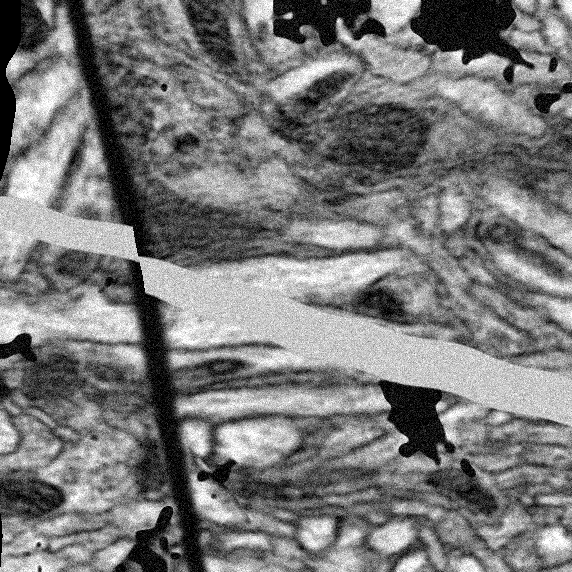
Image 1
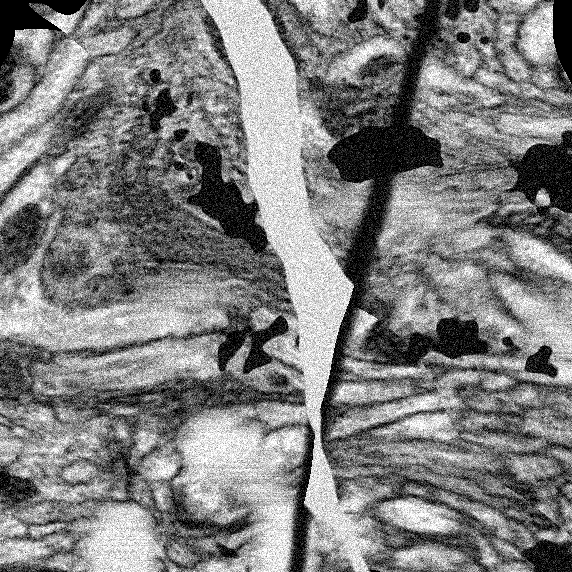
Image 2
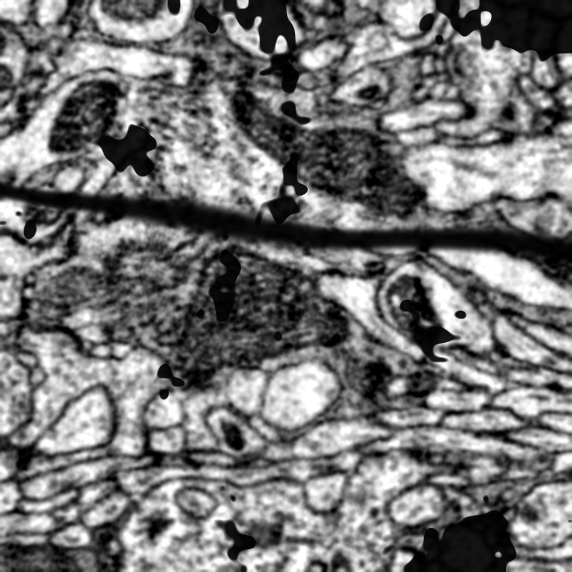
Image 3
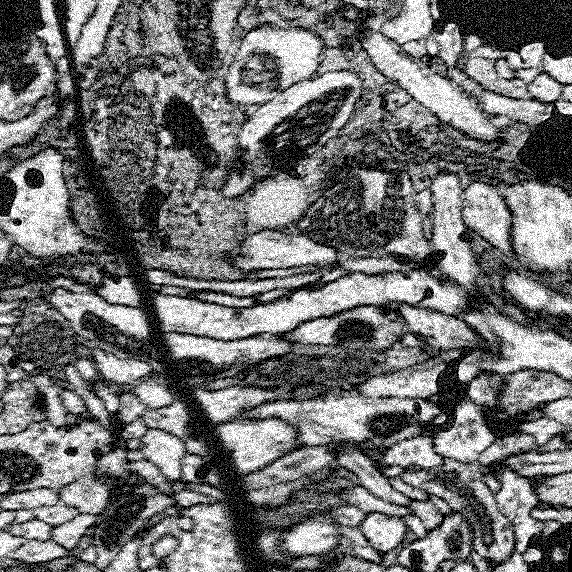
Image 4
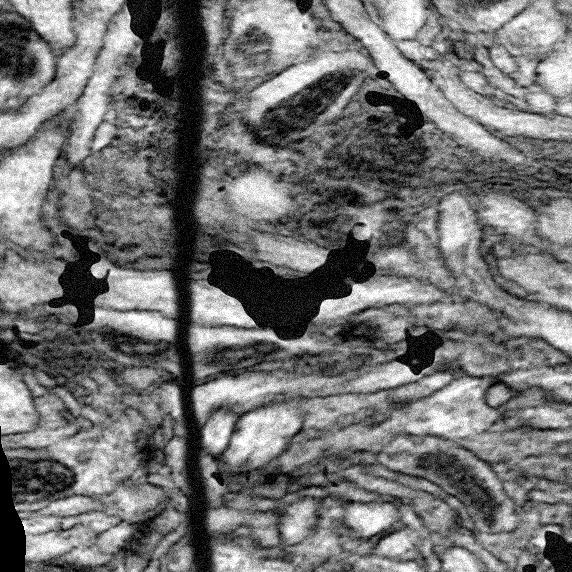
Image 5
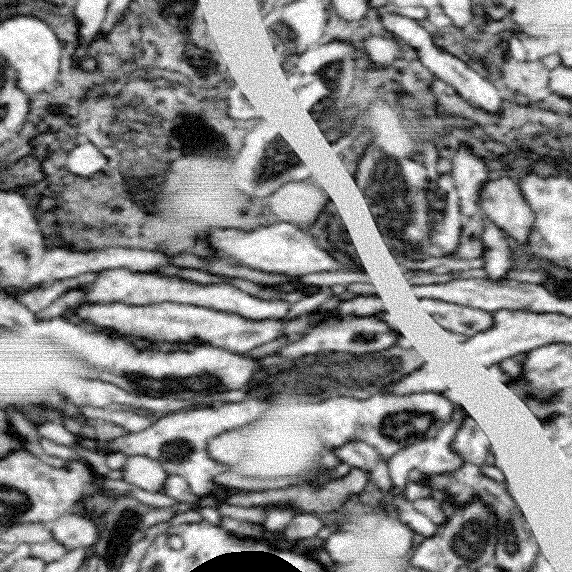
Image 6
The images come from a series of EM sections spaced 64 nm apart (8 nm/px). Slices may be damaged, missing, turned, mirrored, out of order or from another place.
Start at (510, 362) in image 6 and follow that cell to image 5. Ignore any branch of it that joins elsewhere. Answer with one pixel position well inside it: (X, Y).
(480, 358)

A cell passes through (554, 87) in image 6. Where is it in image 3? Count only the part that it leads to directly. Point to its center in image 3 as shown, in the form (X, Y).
(545, 73)

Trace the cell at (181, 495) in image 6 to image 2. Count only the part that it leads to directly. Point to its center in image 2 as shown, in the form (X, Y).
(161, 494)

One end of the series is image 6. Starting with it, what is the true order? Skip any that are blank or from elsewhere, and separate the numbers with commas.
6, 4, 5, 1, 2, 3

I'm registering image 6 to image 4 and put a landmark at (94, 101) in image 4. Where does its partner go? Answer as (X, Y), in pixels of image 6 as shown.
(96, 120)

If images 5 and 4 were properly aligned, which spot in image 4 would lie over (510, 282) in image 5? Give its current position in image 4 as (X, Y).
(509, 306)

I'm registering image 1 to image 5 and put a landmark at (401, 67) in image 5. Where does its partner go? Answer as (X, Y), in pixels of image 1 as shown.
(395, 59)

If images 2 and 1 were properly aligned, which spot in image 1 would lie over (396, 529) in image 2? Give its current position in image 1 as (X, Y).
(387, 555)

